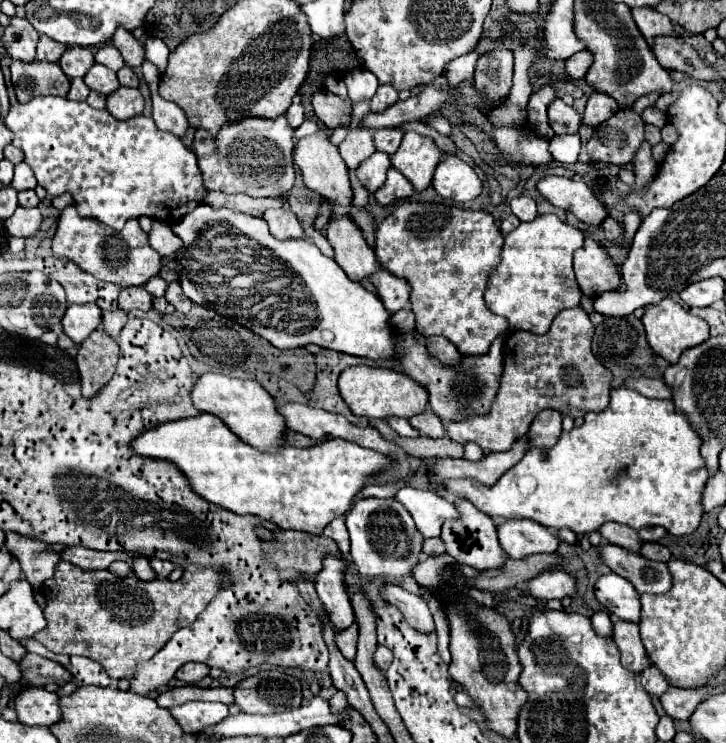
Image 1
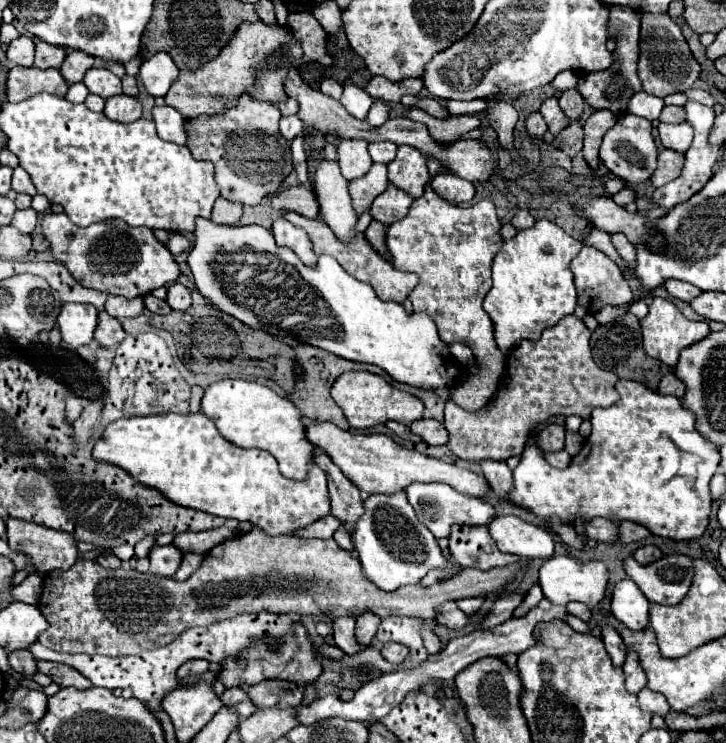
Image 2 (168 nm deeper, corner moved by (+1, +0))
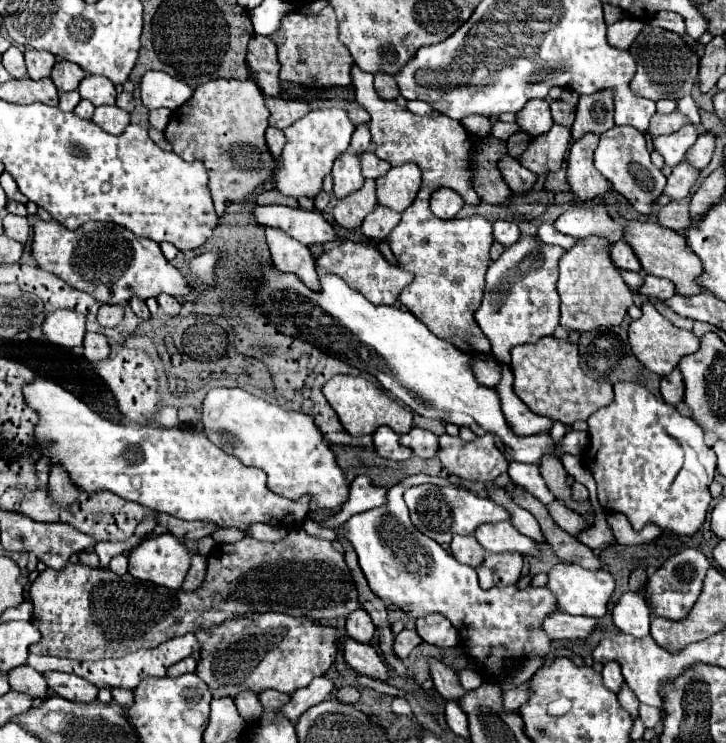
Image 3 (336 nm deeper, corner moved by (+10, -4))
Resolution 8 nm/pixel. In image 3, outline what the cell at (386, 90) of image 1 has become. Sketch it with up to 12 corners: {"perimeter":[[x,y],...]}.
{"perimeter":[[366,123],[356,127],[350,149],[360,155],[370,149],[370,131]]}

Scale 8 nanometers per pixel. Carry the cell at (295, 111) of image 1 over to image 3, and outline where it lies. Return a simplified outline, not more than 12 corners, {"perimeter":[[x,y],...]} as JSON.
{"perimeter":[[268,127],[266,143],[278,159],[286,145],[284,131]]}

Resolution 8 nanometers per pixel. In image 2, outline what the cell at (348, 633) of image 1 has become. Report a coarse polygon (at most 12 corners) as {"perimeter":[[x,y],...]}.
{"perimeter":[[375,613],[357,617],[355,637],[369,645],[379,629]]}

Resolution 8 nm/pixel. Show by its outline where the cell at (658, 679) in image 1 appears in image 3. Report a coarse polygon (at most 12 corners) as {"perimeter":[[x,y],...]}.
{"perimeter":[[640,705],[638,717],[646,727],[656,727],[662,717],[660,709]]}

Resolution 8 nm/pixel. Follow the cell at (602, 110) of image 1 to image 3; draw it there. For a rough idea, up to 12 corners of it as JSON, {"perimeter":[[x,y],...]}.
{"perimeter":[[598,135],[570,147],[568,183],[582,201],[604,195],[610,183],[592,163]]}

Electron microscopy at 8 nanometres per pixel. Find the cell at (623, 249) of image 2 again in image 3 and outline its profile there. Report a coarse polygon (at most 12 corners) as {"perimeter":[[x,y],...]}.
{"perimeter":[[624,241],[610,245],[610,259],[620,269],[642,271]]}

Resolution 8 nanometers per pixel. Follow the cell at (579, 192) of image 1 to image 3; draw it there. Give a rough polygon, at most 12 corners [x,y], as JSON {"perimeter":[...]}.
{"perimeter":[[650,221],[624,225],[644,273],[694,295],[702,263],[680,233]]}

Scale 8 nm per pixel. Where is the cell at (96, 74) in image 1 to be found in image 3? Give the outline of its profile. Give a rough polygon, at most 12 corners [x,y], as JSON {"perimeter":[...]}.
{"perimeter":[[86,75],[78,93],[98,105],[112,105],[114,83],[102,75]]}

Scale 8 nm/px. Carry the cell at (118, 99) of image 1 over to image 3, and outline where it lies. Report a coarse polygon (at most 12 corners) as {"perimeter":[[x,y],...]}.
{"perimeter":[[116,105],[96,107],[92,121],[106,133],[120,135],[130,113]]}

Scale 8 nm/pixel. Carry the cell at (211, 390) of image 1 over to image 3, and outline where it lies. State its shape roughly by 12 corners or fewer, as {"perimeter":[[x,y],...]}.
{"perimeter":[[238,387],[202,425],[270,491],[338,511],[350,483],[314,417]]}

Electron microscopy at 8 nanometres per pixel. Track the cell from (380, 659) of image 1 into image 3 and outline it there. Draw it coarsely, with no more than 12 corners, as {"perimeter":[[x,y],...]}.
{"perimeter":[[404,629],[396,635],[392,651],[406,659],[418,643],[416,631]]}

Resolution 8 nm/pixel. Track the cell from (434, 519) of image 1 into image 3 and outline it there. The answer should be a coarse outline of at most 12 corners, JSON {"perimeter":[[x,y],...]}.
{"perimeter":[[410,487],[414,527],[444,547],[454,533],[510,519],[488,497]]}

